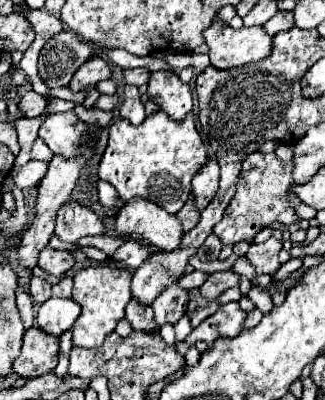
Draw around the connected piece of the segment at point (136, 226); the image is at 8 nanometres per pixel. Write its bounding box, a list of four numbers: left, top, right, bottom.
[115,197,183,249]

